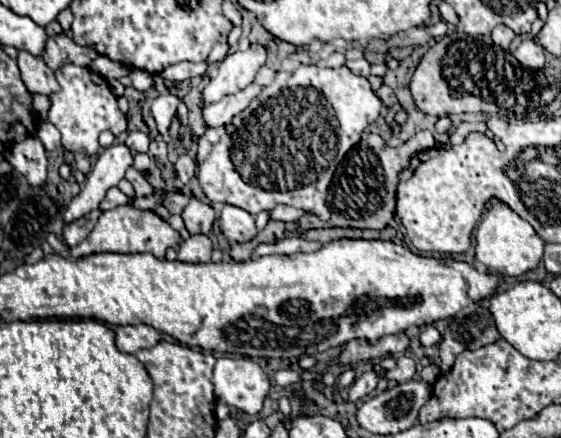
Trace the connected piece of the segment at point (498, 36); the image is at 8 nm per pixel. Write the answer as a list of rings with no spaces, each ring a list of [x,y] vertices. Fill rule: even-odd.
[[[494,27],[494,31],[492,31],[492,41],[496,43],[496,45],[500,45],[502,49],[508,49],[510,47],[510,43],[512,43],[512,39],[514,39],[514,31],[510,31],[510,27]]]

